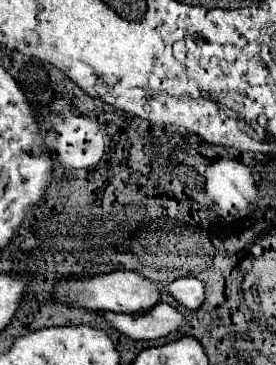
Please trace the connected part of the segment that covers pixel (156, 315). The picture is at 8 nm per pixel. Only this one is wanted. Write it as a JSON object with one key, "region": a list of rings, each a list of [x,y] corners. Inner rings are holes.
{"region":[[[158,302],[148,314],[112,314],[98,312],[106,322],[112,324],[116,332],[132,340],[156,340],[168,336],[184,324],[182,314],[166,302]]]}

